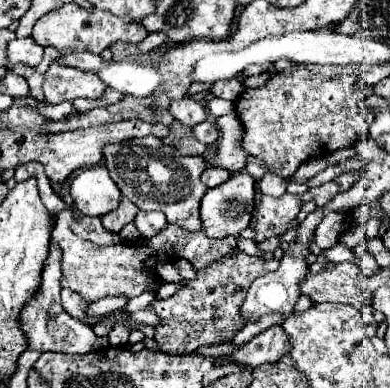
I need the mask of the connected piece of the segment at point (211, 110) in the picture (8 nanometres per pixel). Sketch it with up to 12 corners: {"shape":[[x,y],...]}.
{"shape":[[210,98],[208,114],[218,116],[234,110],[232,102]]}

